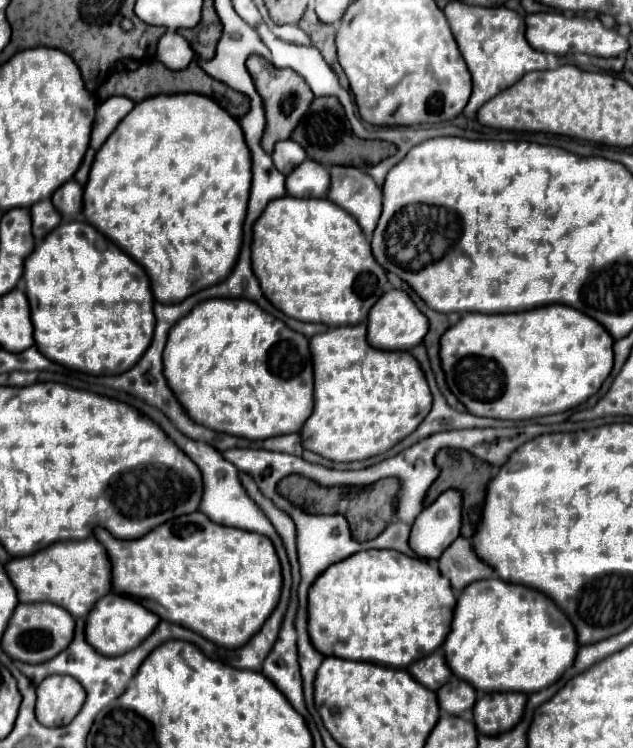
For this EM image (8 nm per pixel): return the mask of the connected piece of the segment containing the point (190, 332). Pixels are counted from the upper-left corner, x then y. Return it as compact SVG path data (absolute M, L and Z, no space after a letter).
M206 299L200 301L184 319L170 329L164 351L166 381L174 387L178 401L186 413L200 425L214 431L246 437L250 441L268 439L300 431L314 409L314 367L310 339L292 331L284 321L266 313L258 303L238 299Z

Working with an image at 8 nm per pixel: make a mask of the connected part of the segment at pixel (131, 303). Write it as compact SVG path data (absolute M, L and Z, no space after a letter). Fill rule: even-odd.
M64 221L44 239L44 243L24 263L26 295L28 295L30 311L32 311L32 325L34 325L36 347L50 361L56 361L56 363L60 363L60 365L64 365L68 369L84 371L84 373L90 373L90 375L118 375L118 373L128 371L130 367L134 367L134 363L138 363L138 359L142 359L142 355L146 353L146 347L150 347L152 337L154 337L154 327L156 327L156 319L154 319L154 311L152 311L154 297L152 297L152 291L150 291L150 279L148 279L146 271L130 255L126 255L124 251L120 251L112 243L106 243L104 239L106 237L102 233L94 231L86 221Z

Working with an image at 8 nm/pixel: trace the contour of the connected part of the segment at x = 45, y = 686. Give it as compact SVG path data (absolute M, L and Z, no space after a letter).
M50 675L38 685L36 719L46 727L68 725L84 705L86 691L70 675Z

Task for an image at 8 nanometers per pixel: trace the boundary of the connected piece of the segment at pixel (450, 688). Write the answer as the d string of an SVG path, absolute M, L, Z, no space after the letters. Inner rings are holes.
M450 677L450 683L446 683L438 689L438 703L440 703L442 711L446 709L452 715L460 715L474 707L476 689L458 677Z

